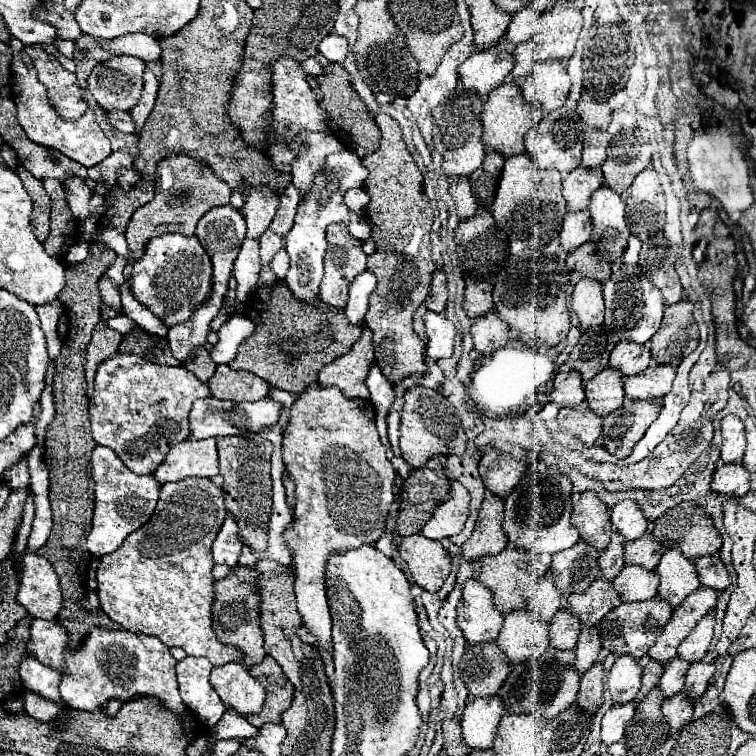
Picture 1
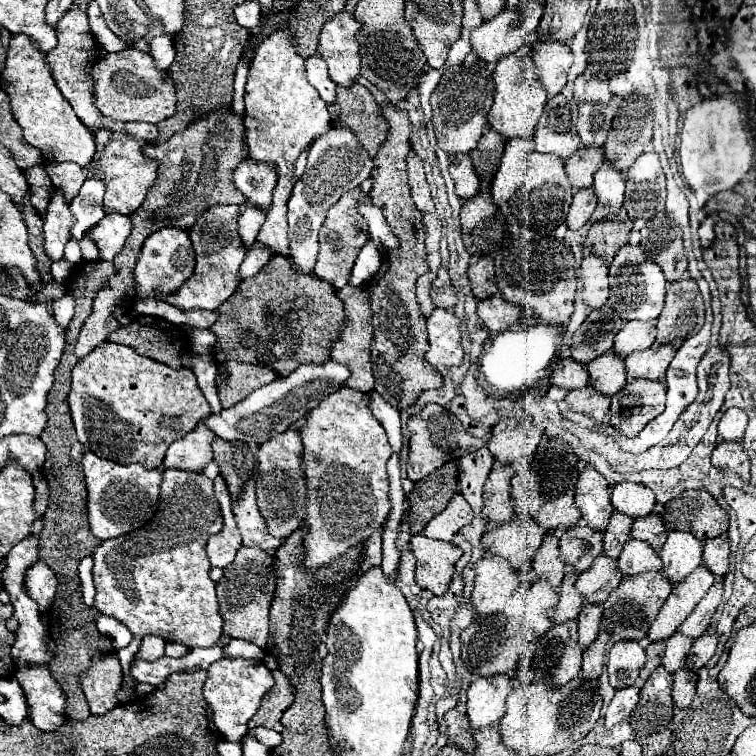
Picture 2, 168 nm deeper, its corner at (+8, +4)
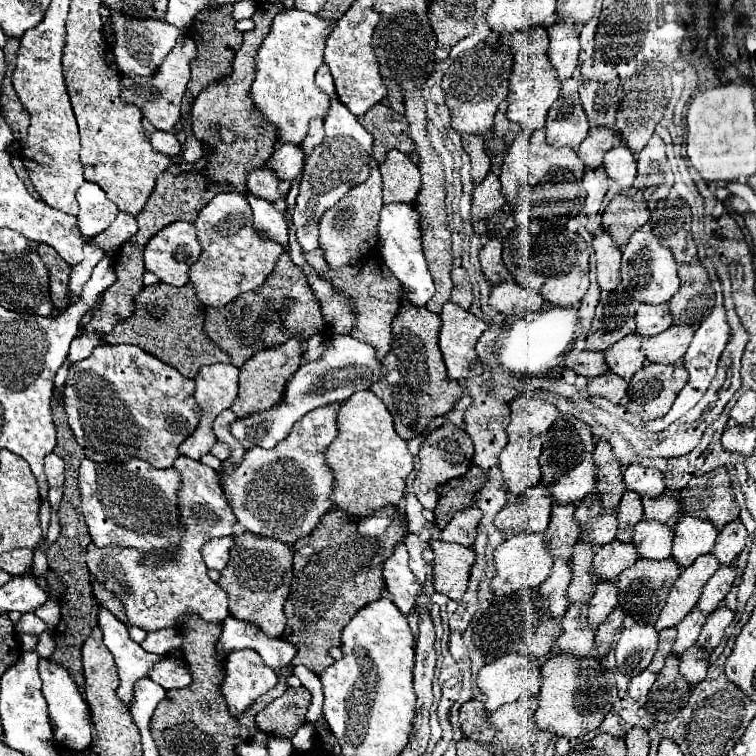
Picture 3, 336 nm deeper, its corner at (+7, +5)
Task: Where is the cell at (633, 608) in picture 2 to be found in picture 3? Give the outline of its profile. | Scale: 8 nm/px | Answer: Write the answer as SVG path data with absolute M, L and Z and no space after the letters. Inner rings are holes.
M668 557L666 561L638 559L630 569L624 569L618 575L618 607L622 607L626 615L630 615L634 621L656 623L670 593L670 587L680 573L682 571L678 569L678 563L672 557Z

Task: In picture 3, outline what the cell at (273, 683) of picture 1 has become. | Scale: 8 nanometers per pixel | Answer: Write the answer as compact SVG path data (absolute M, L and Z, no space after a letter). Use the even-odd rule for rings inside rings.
M306 687L288 689L282 697L274 699L264 711L256 715L260 731L266 735L292 737L296 729L306 723L306 711L310 705L310 693Z

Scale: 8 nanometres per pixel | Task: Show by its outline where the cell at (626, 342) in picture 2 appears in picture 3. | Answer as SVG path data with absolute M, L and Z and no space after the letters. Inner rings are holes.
M640 305L636 313L636 333L640 337L652 337L666 331L672 325L668 305Z

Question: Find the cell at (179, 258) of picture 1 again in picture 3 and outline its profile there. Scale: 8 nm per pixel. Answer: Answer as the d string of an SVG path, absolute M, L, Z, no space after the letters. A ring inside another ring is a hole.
M176 221L176 223L170 223L168 227L164 227L158 235L154 235L148 241L148 245L144 249L144 265L146 265L146 271L152 271L154 275L158 275L162 283L182 287L188 283L188 271L190 271L192 263L196 263L196 259L200 257L200 251L202 251L202 247L200 247L194 223Z

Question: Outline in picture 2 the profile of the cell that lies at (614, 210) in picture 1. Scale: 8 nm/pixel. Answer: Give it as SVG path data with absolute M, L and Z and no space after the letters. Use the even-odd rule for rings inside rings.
M603 166L595 172L595 182L593 190L597 196L597 204L603 208L609 208L611 212L617 212L623 204L623 192L625 192L625 174L611 168Z

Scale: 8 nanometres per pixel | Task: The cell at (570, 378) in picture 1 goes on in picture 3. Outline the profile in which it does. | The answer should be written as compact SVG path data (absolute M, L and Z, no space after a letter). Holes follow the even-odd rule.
M572 349L564 355L566 367L574 369L578 375L584 375L588 379L598 377L606 371L606 359L604 351L590 351L590 349Z

